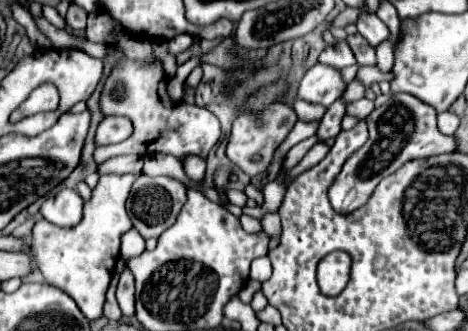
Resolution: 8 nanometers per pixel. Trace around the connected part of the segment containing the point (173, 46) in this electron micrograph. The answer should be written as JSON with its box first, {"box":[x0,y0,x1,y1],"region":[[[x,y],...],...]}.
{"box":[168,34,194,56],"region":[[[180,34],[178,38],[172,38],[172,40],[168,42],[168,52],[170,52],[172,56],[176,56],[176,54],[180,54],[180,52],[190,50],[192,44],[194,44],[194,38],[190,38],[188,34]]]}

